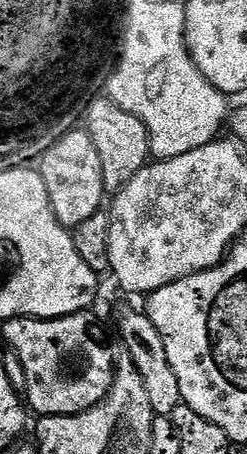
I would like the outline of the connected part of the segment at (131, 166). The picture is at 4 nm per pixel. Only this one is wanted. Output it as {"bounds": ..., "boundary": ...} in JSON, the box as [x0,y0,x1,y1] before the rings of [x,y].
{"bounds":[84,98,151,193],"boundary":[[[109,98],[91,100],[84,117],[84,131],[96,145],[96,154],[100,154],[100,166],[104,170],[104,186],[107,193],[119,192],[125,184],[132,182],[136,174],[146,167],[151,159],[148,130],[136,114],[128,114],[128,110],[120,110],[116,102]]]}

